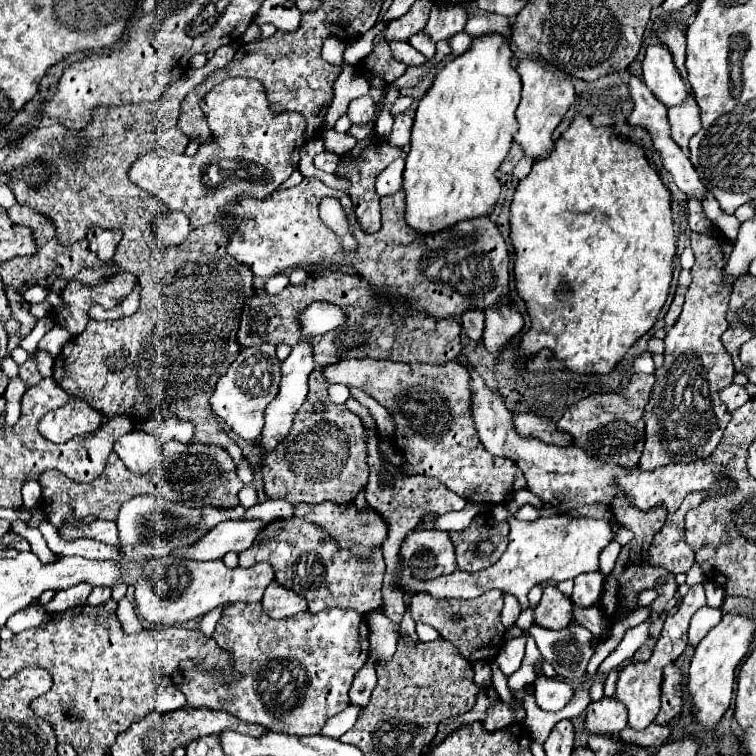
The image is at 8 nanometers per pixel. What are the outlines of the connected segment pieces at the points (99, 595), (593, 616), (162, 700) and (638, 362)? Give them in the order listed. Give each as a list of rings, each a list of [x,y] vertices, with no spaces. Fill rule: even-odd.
[[[96,587],[92,593],[90,593],[90,597],[88,597],[88,605],[102,605],[102,603],[106,603],[106,601],[110,601],[110,593],[112,593],[112,589],[110,587]]]
[[[572,605],[572,615],[574,615],[574,621],[584,625],[586,629],[590,629],[594,633],[594,637],[604,639],[604,637],[610,635],[610,627],[604,627],[604,619],[600,619],[598,607]]]
[[[170,679],[158,681],[158,697],[156,697],[156,709],[162,713],[182,709],[186,705],[184,695],[170,683]]]
[[[646,351],[642,355],[638,355],[632,363],[632,369],[634,373],[654,373],[654,361],[652,361],[652,355]]]

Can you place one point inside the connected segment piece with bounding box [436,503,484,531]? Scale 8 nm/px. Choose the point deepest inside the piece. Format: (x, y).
(455, 520)

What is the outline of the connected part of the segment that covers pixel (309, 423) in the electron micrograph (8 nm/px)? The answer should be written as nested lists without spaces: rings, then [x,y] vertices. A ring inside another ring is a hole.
[[[314,369],[308,377],[308,395],[304,405],[298,409],[294,417],[294,425],[290,433],[272,449],[262,449],[260,459],[260,473],[264,481],[264,491],[270,499],[286,499],[290,503],[322,503],[322,501],[334,501],[334,503],[350,503],[354,501],[356,493],[368,483],[368,465],[366,465],[366,447],[364,447],[364,427],[358,415],[348,411],[344,405],[332,405],[326,401],[328,381],[324,379],[320,369]],[[322,403],[328,407],[322,413],[314,411],[314,405]]]

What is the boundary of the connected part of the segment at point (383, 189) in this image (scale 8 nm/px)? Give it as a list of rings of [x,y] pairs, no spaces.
[[[396,159],[390,167],[386,167],[378,177],[376,177],[376,191],[378,195],[394,195],[402,191],[404,183],[404,159]]]

